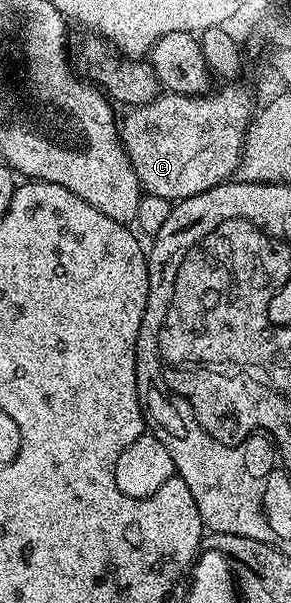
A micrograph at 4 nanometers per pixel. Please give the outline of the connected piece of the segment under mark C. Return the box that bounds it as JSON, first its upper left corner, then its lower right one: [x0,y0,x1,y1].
[120,83,256,203]

